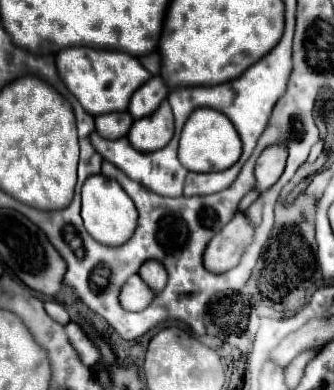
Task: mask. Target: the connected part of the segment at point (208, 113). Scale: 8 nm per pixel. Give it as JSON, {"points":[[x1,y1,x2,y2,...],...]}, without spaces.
{"points":[[199,108,189,116,189,120,183,126,181,142,179,142,179,160,187,170,191,170,191,172,221,172,221,170,231,168,239,160,239,156,241,156,239,134,235,132,235,126,231,124,231,120,227,116,223,116,223,112,215,112,213,108]]}

